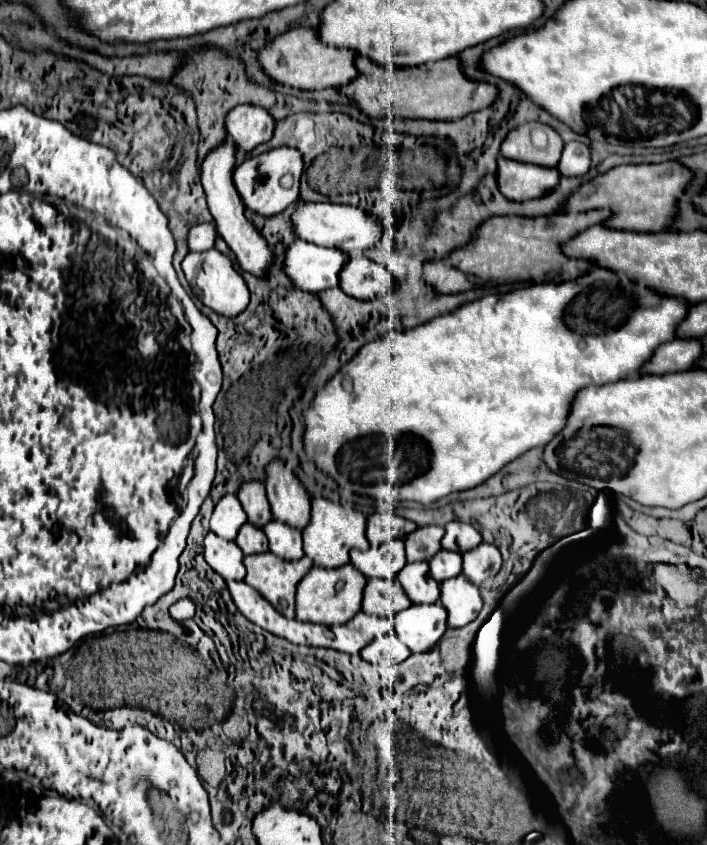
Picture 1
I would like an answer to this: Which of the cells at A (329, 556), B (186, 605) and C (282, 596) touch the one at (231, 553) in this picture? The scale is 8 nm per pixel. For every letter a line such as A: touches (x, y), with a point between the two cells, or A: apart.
A: apart
B: apart
C: touches (244, 565)

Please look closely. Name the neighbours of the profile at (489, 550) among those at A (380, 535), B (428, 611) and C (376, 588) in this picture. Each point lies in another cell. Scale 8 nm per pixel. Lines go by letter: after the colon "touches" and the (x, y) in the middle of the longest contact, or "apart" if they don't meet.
A: apart
B: apart
C: apart

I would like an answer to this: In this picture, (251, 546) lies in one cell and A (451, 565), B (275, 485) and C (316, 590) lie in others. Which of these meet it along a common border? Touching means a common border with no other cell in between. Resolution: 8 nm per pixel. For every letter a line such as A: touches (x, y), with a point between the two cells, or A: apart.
A: apart
B: apart
C: apart

